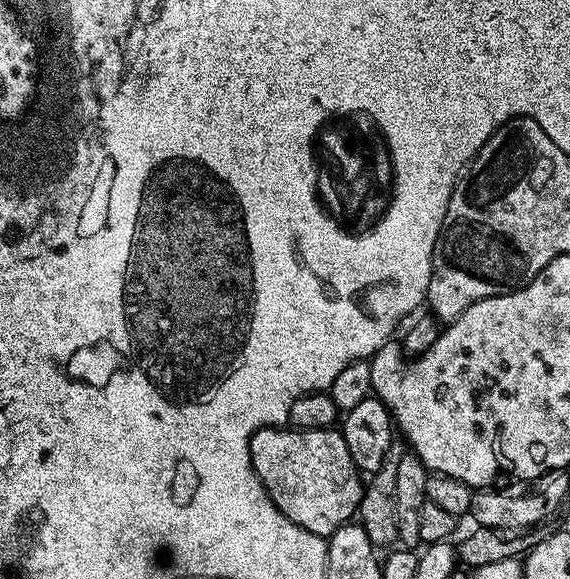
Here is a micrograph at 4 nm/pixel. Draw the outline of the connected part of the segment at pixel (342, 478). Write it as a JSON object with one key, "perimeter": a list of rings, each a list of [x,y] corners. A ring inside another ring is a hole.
{"perimeter":[[[331,427],[294,431],[291,432],[291,437],[285,437],[284,434],[285,432],[278,431],[273,435],[263,436],[256,445],[257,463],[275,495],[293,517],[314,529],[335,531],[334,529],[348,524],[349,521],[351,524],[357,518],[358,508],[364,499],[368,477],[358,464],[356,455],[352,455],[352,447],[345,432],[341,428]]]}

